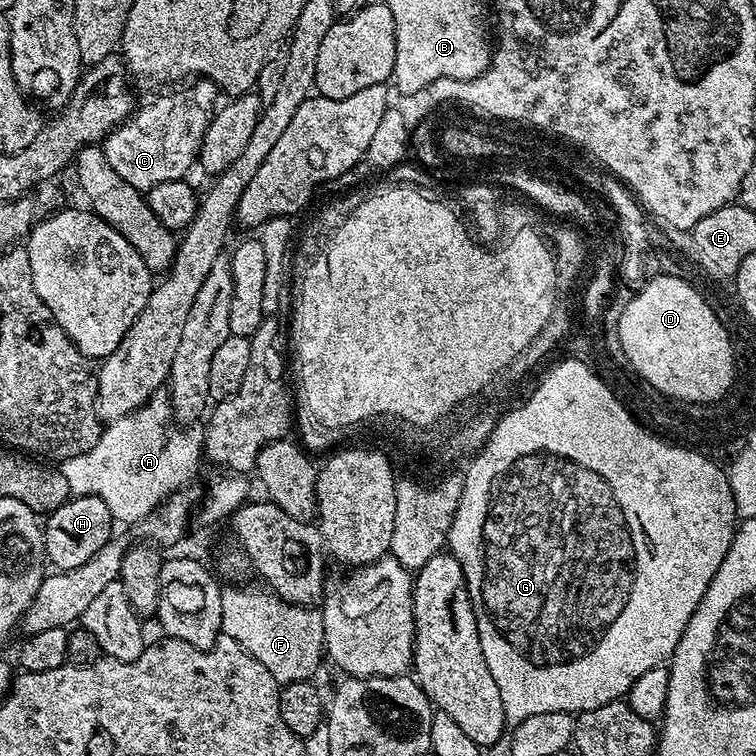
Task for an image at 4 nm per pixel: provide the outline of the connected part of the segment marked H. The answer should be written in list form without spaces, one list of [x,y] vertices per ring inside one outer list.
[[[72,496],[62,506],[58,506],[52,512],[47,513],[42,524],[42,545],[48,560],[53,564],[52,568],[69,572],[82,562],[90,562],[106,542],[113,539],[114,521],[106,502],[97,496]]]

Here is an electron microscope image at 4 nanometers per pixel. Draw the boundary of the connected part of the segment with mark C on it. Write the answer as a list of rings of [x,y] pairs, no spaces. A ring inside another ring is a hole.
[[[197,79],[193,88],[180,86],[169,96],[160,96],[141,112],[133,111],[124,123],[112,129],[102,141],[106,162],[114,166],[114,174],[126,178],[130,186],[147,190],[158,182],[185,179],[192,164],[197,163],[202,138],[208,129],[208,121],[214,115],[218,89],[210,80]]]

